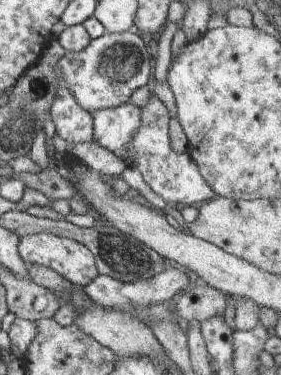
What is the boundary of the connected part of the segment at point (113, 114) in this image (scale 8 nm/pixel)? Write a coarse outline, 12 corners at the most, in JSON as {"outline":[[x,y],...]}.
{"outline":[[133,104],[91,113],[94,142],[128,163],[141,123]]}

